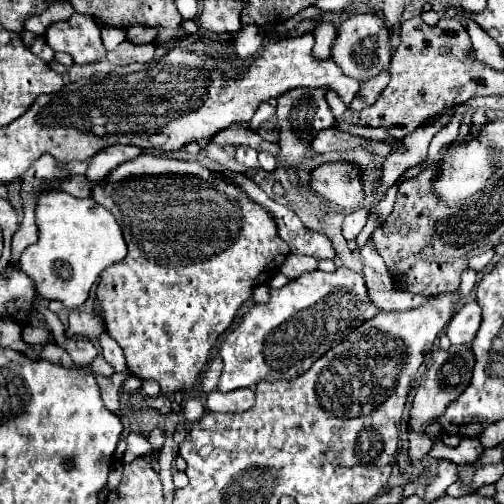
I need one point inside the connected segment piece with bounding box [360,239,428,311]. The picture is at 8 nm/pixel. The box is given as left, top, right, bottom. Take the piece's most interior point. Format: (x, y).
(381, 293)

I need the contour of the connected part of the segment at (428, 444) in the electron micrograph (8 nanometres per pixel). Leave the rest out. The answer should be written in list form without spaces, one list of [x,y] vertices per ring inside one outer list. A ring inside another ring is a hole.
[[[408,429],[408,441],[410,441],[408,455],[412,461],[420,461],[422,457],[426,457],[426,453],[432,449],[432,443],[434,443],[432,437],[420,431],[412,431],[412,429]]]

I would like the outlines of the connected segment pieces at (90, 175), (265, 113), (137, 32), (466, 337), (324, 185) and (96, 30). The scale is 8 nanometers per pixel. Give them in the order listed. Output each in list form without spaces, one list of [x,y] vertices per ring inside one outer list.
[[[112,145],[102,149],[100,153],[96,153],[90,161],[88,161],[88,169],[86,169],[86,179],[90,183],[102,183],[108,179],[108,175],[112,173],[112,169],[116,169],[118,165],[122,165],[124,161],[132,161],[140,155],[140,149],[136,149],[134,145]]]
[[[262,103],[260,109],[258,109],[256,115],[254,115],[254,121],[250,121],[250,127],[252,127],[252,129],[258,129],[262,121],[266,121],[268,117],[274,115],[274,111],[276,111],[276,109],[274,109],[270,103]]]
[[[132,25],[132,27],[126,29],[126,39],[130,43],[136,43],[136,45],[140,45],[140,43],[152,43],[154,37],[156,37],[156,29],[152,29],[152,27]]]
[[[470,301],[466,305],[462,305],[456,315],[450,319],[446,335],[450,339],[452,345],[464,345],[464,343],[472,343],[472,339],[476,337],[478,329],[480,329],[480,305],[476,305],[476,301]]]
[[[326,163],[318,167],[312,173],[310,185],[326,201],[338,207],[358,209],[364,205],[360,173],[346,163]]]
[[[74,13],[68,21],[56,23],[46,31],[46,41],[54,51],[64,51],[74,57],[74,63],[86,65],[102,59],[106,47],[100,39],[100,27],[92,17]]]

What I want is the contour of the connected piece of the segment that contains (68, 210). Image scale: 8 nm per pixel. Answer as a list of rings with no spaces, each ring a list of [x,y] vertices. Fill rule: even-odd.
[[[56,189],[44,191],[36,203],[36,225],[38,241],[22,253],[20,269],[34,281],[42,299],[62,301],[68,309],[78,309],[100,273],[126,257],[120,225],[94,199],[78,199]]]

